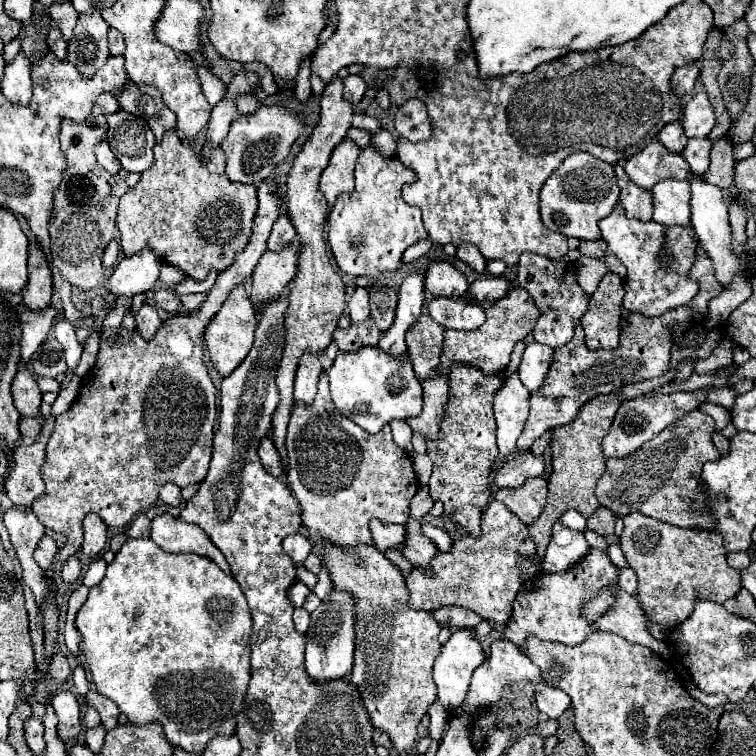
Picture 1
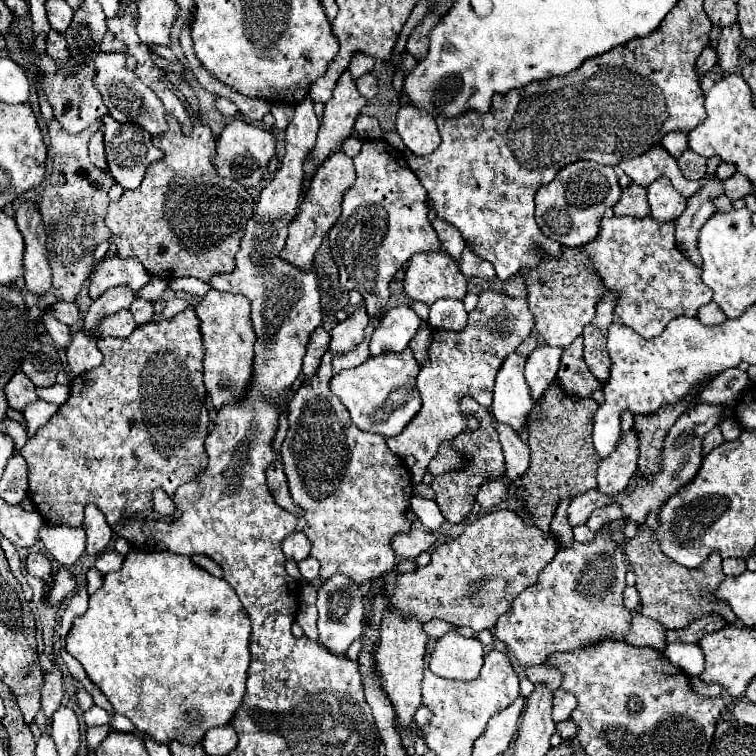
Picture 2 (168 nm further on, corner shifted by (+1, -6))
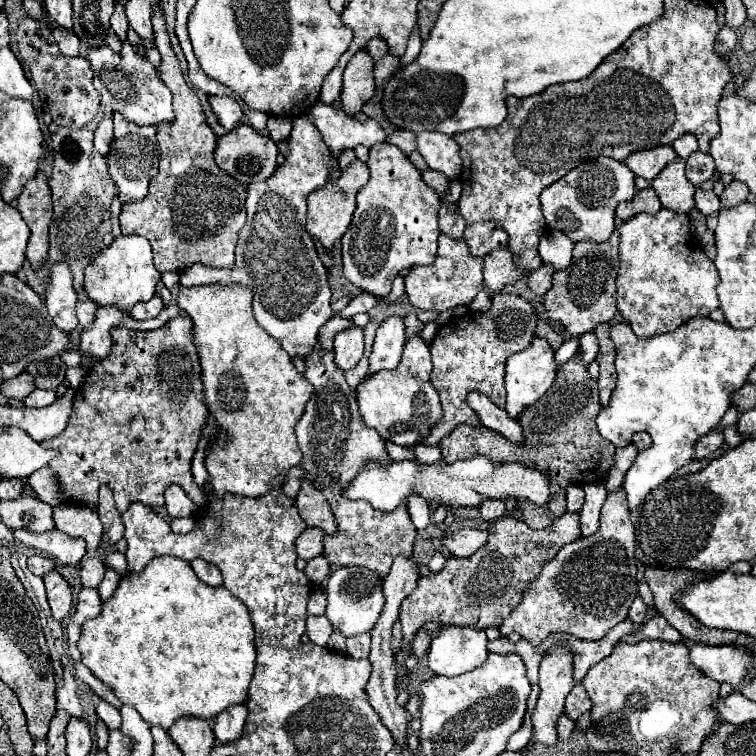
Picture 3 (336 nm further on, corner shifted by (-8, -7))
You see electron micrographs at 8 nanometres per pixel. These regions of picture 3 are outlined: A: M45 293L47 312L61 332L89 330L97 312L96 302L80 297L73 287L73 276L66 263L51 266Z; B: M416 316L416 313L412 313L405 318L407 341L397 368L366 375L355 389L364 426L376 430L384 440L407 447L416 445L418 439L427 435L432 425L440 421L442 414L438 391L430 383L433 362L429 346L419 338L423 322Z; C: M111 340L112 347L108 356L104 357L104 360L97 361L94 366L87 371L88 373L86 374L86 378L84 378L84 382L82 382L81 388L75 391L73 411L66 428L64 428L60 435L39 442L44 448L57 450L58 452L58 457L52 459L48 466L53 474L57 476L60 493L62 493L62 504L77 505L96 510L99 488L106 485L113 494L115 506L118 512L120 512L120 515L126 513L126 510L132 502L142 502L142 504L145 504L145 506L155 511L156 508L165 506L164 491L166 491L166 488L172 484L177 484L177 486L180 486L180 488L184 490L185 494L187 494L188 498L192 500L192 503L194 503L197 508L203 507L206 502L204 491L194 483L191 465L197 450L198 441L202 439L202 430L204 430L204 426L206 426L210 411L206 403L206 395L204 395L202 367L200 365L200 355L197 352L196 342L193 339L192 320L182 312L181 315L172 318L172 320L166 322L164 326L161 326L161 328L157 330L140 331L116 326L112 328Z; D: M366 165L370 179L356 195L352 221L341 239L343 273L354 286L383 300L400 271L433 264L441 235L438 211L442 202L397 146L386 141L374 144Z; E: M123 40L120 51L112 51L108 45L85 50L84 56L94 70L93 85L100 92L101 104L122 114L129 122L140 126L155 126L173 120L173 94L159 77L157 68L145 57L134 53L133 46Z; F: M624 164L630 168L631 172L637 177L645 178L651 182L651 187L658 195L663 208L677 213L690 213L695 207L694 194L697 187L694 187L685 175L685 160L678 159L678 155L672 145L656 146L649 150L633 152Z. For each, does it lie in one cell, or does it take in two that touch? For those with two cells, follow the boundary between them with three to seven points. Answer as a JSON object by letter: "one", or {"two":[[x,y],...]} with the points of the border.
{"A":{"two":[[80,297],[74,306],[79,327]]},"B":"one","C":"one","D":"one","E":"one","F":{"two":[[678,159],[668,163],[650,181]]}}

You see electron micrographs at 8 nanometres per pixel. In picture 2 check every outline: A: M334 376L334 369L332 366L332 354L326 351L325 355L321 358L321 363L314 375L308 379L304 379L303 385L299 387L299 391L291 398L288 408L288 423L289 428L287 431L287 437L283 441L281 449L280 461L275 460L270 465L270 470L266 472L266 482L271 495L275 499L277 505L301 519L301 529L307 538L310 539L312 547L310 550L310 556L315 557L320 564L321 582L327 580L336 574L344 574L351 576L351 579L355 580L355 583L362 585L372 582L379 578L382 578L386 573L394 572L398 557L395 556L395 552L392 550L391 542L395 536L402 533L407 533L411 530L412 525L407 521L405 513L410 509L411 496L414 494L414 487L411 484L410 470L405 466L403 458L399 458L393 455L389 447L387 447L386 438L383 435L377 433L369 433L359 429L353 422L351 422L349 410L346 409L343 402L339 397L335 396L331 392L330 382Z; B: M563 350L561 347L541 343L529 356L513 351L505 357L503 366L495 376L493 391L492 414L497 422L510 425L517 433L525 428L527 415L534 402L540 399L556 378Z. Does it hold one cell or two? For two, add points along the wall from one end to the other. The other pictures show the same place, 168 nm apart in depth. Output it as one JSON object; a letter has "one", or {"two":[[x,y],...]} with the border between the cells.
{"A":{"two":[[281,461],[290,496],[303,510],[301,518]]},"B":{"two":[[528,356],[523,367],[523,373],[530,389],[530,395],[534,401]]}}

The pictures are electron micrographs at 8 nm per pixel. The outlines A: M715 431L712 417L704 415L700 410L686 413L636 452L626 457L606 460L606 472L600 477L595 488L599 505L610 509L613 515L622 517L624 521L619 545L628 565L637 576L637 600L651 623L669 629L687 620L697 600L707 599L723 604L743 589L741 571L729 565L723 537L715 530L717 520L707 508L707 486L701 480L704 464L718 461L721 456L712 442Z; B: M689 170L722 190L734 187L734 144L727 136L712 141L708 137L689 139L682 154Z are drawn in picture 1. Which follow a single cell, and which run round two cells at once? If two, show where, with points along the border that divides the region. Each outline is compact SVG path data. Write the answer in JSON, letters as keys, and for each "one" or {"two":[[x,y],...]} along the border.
{"A":{"two":[[622,517],[629,512],[639,511],[685,528],[714,530]]},"B":{"two":[[713,144],[709,153],[708,168],[701,176]]}}

